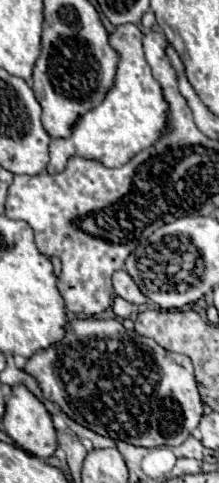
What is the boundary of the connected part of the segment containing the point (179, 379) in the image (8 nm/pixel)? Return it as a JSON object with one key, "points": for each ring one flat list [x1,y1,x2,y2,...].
{"points":[[76,318,76,326,66,324,64,330,66,334,56,346,52,344,28,358,24,372,36,378,44,398,56,402,68,418,100,436,126,440,144,448,180,446,192,434,202,418,202,402,188,356,164,350,154,340,126,330,118,320]]}

